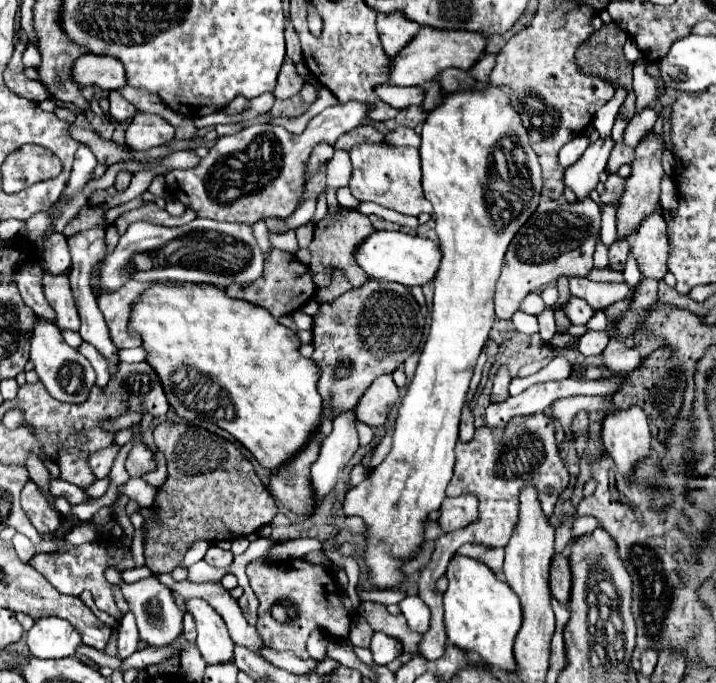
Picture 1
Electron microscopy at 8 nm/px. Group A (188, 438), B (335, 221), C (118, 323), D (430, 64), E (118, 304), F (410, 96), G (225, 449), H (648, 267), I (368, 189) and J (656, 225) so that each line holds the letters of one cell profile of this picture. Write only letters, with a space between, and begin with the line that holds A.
A G
B
C E
D
F
H J
I

